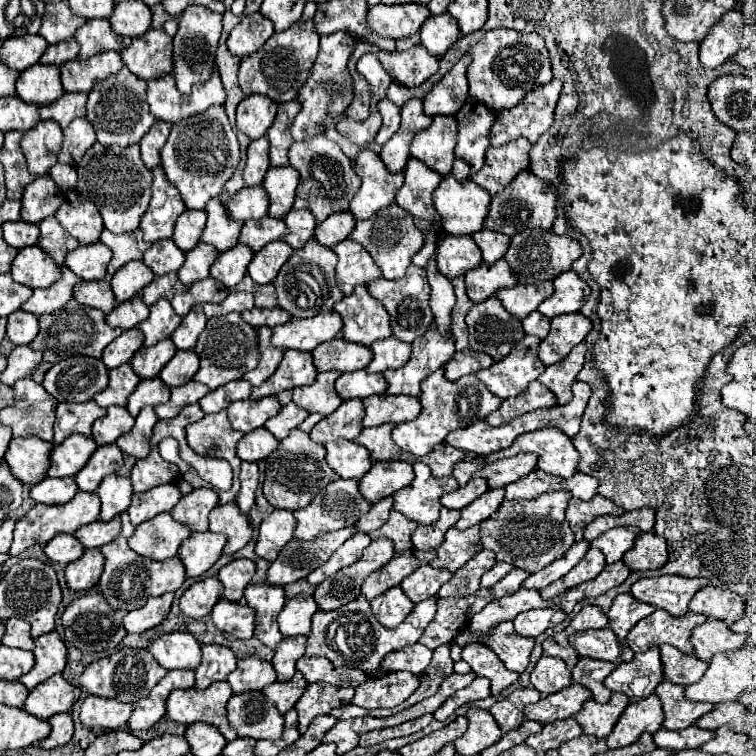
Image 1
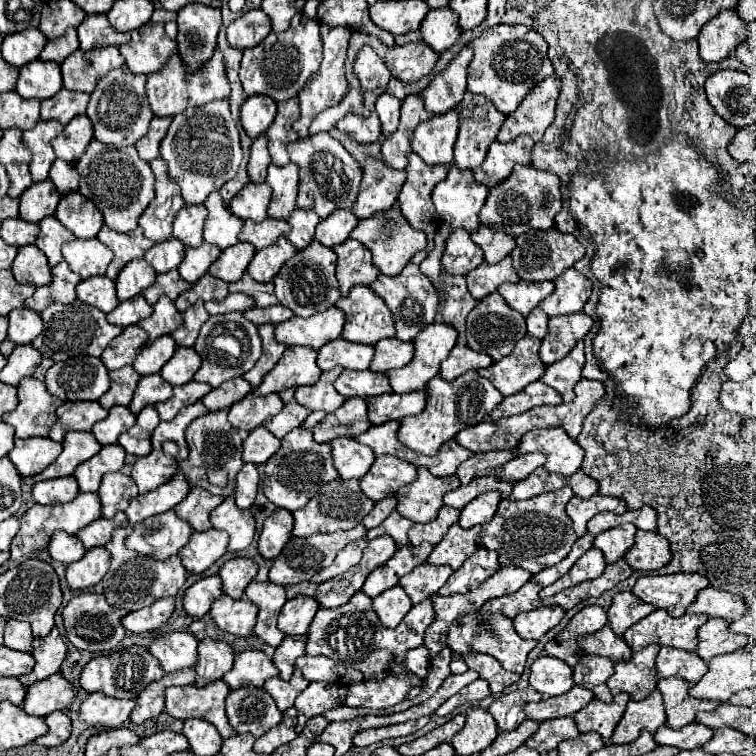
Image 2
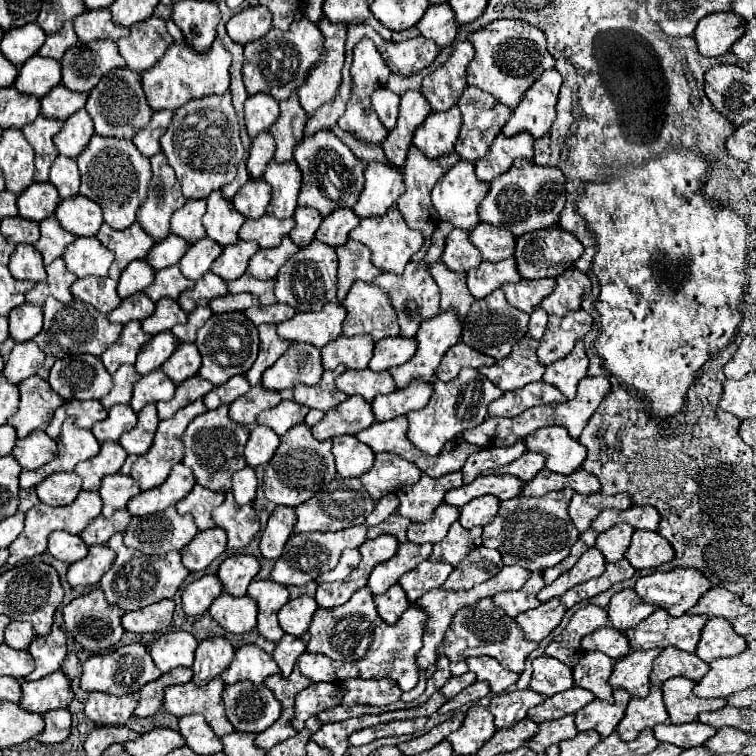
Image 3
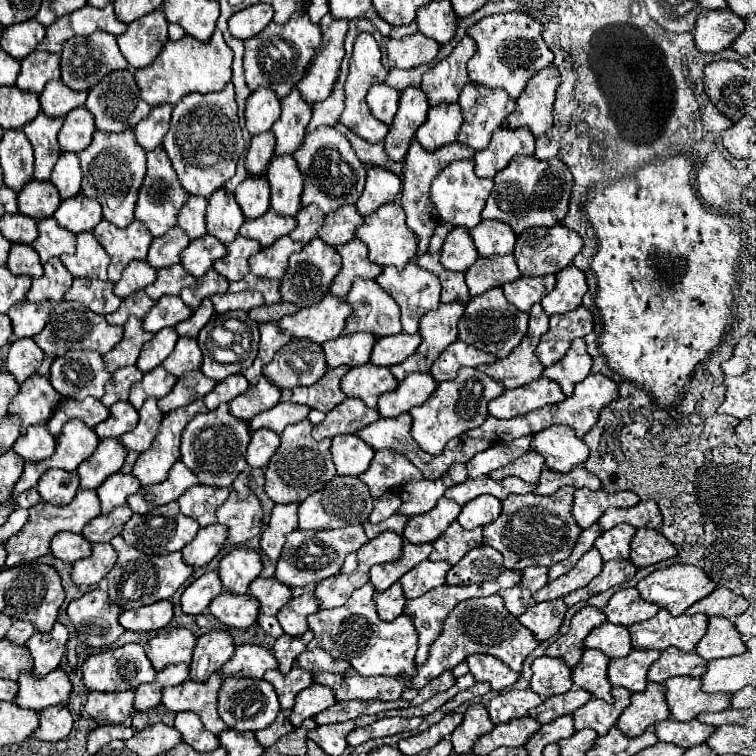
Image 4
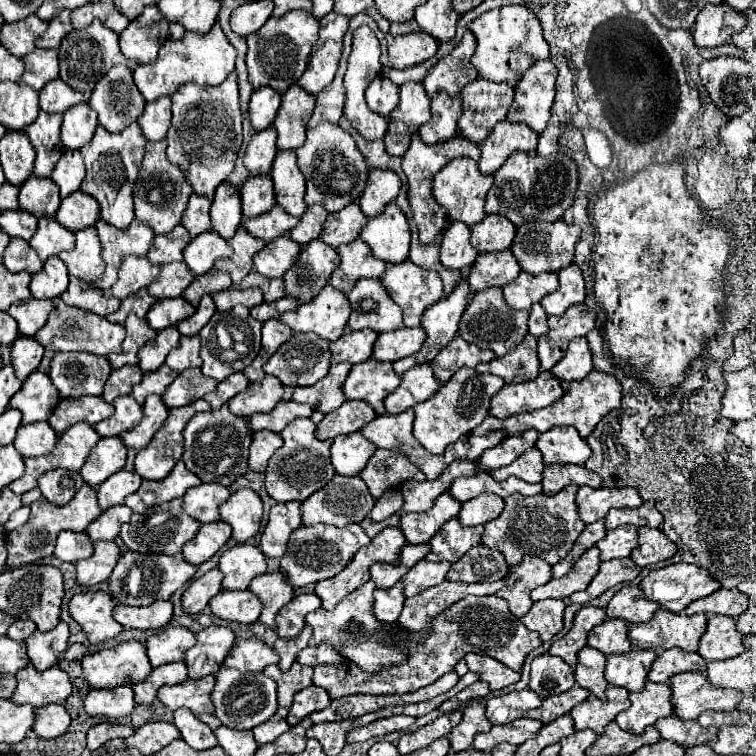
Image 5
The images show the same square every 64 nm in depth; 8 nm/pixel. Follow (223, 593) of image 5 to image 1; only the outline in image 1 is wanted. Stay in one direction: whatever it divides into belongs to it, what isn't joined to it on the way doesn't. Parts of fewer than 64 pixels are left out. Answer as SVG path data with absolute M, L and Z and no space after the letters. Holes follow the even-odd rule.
M220 598L212 608L212 622L218 630L232 634L234 638L248 640L254 636L254 610L244 602L230 602Z

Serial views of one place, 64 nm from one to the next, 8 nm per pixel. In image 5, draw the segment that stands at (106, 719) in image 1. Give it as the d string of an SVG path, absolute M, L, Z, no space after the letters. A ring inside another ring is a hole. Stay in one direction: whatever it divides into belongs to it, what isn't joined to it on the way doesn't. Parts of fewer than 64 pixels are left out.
M122 684L108 690L90 690L84 698L86 712L90 716L106 716L106 718L120 718L132 712L136 706L132 686Z

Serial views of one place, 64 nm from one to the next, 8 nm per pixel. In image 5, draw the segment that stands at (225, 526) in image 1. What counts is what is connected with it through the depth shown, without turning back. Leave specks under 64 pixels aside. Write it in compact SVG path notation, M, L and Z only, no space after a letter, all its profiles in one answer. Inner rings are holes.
M242 488L220 506L220 518L232 526L232 538L236 542L246 542L260 528L262 500L254 490Z

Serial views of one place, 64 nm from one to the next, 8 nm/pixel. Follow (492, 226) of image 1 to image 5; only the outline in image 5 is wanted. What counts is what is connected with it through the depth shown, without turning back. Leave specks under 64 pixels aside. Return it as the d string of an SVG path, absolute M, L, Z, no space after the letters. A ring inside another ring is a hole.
M512 152L508 160L494 172L494 186L486 194L486 212L504 214L508 220L512 220L514 226L536 218L556 222L574 202L576 188L578 168L568 154L556 152L550 156L540 156L528 152Z

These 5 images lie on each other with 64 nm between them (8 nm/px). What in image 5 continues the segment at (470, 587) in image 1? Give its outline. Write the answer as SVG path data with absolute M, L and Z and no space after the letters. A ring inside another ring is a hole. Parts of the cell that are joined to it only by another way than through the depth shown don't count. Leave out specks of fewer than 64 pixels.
M478 544L452 564L446 578L454 582L496 582L506 574L508 564L504 556L494 548Z

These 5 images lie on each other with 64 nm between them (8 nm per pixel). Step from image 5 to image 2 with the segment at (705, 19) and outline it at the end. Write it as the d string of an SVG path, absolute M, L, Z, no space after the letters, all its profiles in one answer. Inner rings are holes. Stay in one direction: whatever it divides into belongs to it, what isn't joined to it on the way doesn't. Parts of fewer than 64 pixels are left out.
M722 10L706 22L698 34L700 56L704 62L724 60L746 38L746 22L736 10Z

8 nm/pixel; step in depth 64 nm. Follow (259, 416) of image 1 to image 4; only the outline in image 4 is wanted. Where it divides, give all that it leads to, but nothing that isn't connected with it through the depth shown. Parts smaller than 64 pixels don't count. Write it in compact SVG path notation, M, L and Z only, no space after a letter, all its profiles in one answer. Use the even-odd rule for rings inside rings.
M262 376L258 384L246 390L246 394L240 394L230 402L230 412L236 418L248 422L252 416L276 406L280 402L280 394L282 390L276 384L268 382L266 376Z

